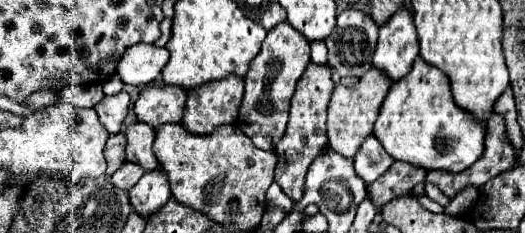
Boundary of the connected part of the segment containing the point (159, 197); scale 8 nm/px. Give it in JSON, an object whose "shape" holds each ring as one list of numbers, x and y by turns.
{"shape":[[153,169,149,173,145,173,137,185,133,185,133,189,129,189,129,201,135,207,137,213,141,213,143,217,155,213,161,205,165,205,165,201,171,197,171,189,169,189,169,181,165,177,165,173,161,173,161,169]]}

